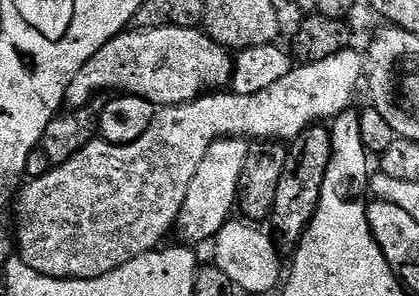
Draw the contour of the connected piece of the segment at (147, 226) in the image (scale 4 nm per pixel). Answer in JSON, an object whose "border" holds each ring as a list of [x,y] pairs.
{"border":[[[354,50],[338,52],[337,54],[333,54],[333,58],[325,58],[321,62],[292,67],[291,72],[285,74],[285,78],[277,78],[277,82],[273,82],[273,86],[269,86],[257,94],[242,96],[230,90],[215,90],[210,94],[198,96],[196,100],[190,100],[184,104],[168,104],[160,107],[153,118],[153,126],[149,126],[149,130],[145,130],[145,134],[141,134],[141,138],[137,138],[137,142],[133,142],[132,144],[108,144],[107,141],[102,138],[95,139],[92,144],[85,146],[85,150],[81,150],[81,154],[69,158],[69,162],[54,165],[51,171],[44,174],[43,177],[28,179],[26,183],[22,185],[21,191],[17,196],[17,208],[19,204],[19,240],[17,236],[18,259],[24,260],[29,266],[33,266],[33,270],[37,270],[37,274],[45,274],[53,278],[61,278],[62,280],[88,280],[89,278],[107,276],[113,270],[125,266],[125,262],[133,262],[133,258],[137,258],[141,254],[156,251],[156,249],[166,241],[163,239],[166,238],[167,231],[172,231],[172,229],[175,228],[175,219],[179,217],[179,211],[185,202],[185,194],[189,194],[189,182],[193,182],[193,174],[197,174],[197,166],[201,166],[201,158],[205,158],[205,153],[209,151],[209,146],[213,142],[224,140],[226,136],[250,138],[252,141],[293,141],[298,138],[306,128],[310,128],[311,125],[320,122],[330,122],[342,114],[342,112],[348,111],[348,109],[352,107],[351,95],[353,95],[358,88],[360,91],[361,81],[364,79],[364,76],[365,60],[360,53],[358,56]]]}

